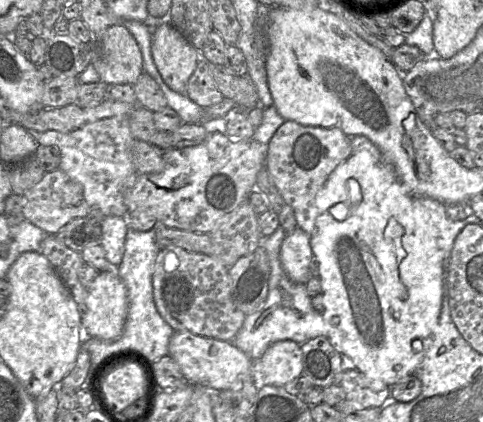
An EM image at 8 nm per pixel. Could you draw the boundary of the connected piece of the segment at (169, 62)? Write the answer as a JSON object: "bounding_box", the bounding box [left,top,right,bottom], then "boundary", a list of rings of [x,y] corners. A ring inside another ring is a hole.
{"bounding_box":[151,21,202,94],"boundary":[[[169,21],[154,24],[151,51],[165,83],[173,91],[185,94],[188,81],[202,57],[200,52]]]}

